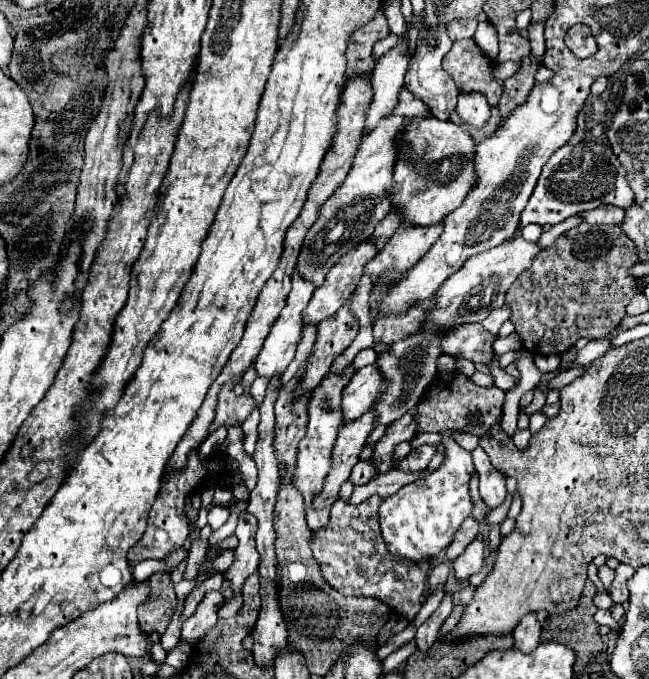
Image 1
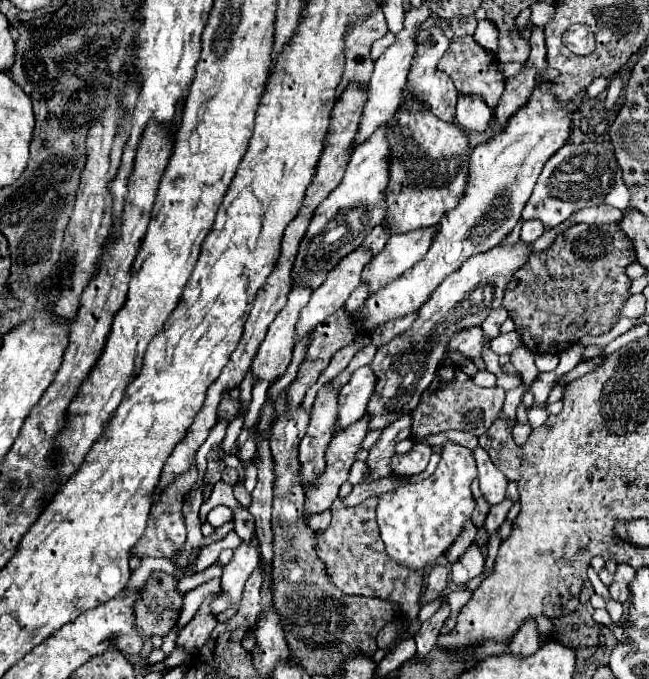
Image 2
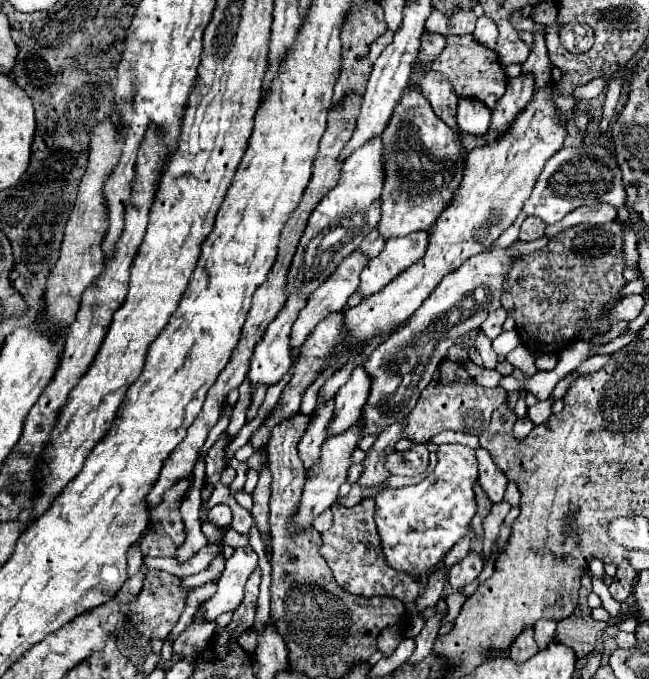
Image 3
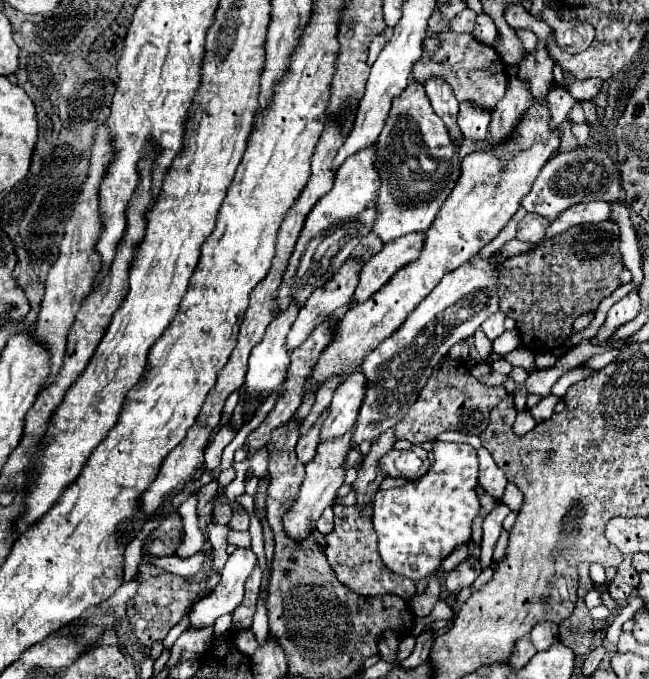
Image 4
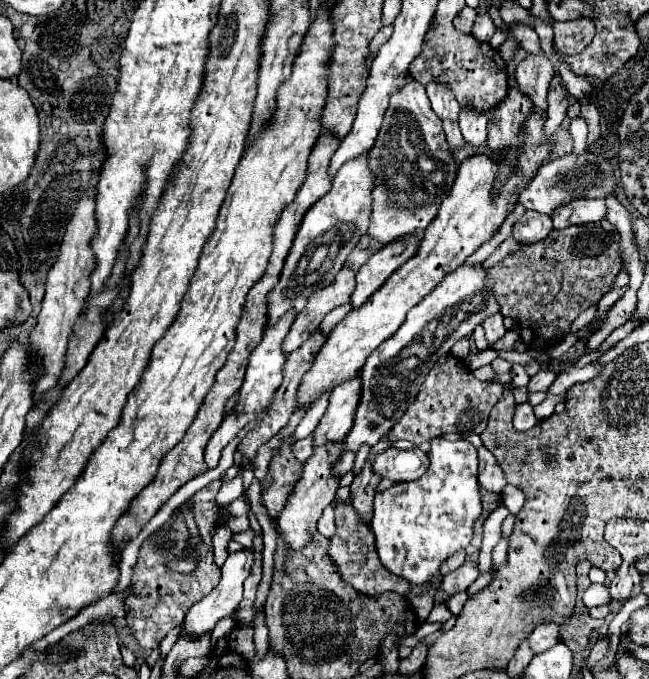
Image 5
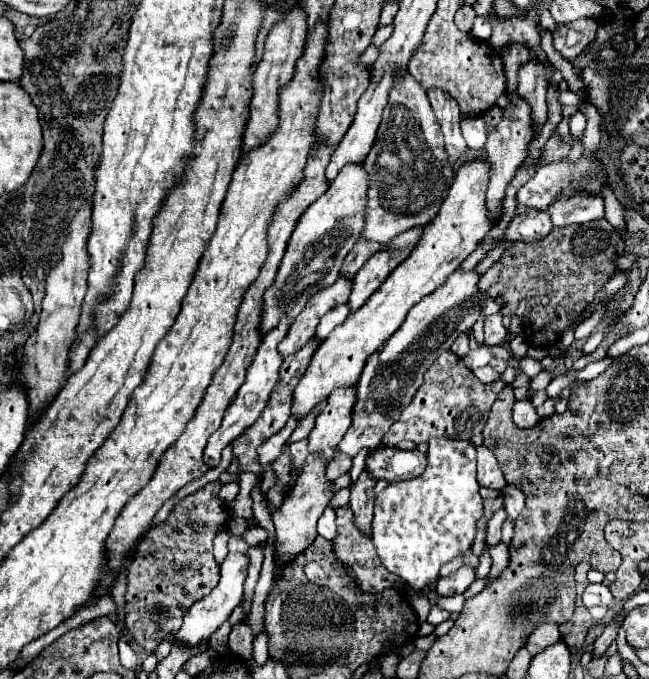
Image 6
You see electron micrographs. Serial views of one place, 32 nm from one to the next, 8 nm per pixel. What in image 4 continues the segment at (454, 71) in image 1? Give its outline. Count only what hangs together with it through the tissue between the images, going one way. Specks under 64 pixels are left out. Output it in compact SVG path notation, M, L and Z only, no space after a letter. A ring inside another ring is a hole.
M442 32L436 36L442 40L440 50L436 54L422 54L422 58L414 64L414 78L418 82L424 82L424 78L430 78L432 70L432 74L448 80L458 102L474 102L486 110L494 110L496 102L506 94L508 84L506 66L500 62L498 52L486 44L476 42L472 34Z

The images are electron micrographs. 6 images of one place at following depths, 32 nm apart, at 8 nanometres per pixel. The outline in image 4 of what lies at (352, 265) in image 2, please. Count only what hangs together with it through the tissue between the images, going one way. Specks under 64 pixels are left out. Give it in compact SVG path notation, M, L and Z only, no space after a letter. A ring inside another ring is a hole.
M350 256L344 266L340 266L340 270L324 284L320 286L314 294L310 294L310 298L306 300L304 308L300 310L296 322L292 324L292 330L288 334L288 350L292 352L294 348L298 348L304 338L308 338L308 334L328 316L332 314L336 308L346 306L358 286L358 274L362 270L362 262L358 262L354 256Z

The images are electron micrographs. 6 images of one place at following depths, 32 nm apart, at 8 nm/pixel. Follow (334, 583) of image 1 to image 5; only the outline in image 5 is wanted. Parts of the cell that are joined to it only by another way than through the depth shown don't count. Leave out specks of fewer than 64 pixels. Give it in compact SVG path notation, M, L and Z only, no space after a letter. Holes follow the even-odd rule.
M336 504L336 532L330 536L330 546L328 546L328 556L336 564L336 570L344 582L354 586L356 592L366 594L366 596L376 596L384 592L398 592L400 596L408 596L412 592L412 584L406 578L400 578L388 570L384 570L378 554L376 554L376 538L374 532L368 524L358 518L358 512L348 506L348 504Z

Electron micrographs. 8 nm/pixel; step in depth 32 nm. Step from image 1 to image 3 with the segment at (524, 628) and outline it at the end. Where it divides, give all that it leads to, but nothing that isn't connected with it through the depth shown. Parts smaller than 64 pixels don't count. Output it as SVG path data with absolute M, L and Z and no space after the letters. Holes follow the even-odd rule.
M528 628L524 630L520 636L516 636L516 640L510 646L510 656L516 662L526 662L530 656L534 656L538 652L536 640L534 640L534 630Z

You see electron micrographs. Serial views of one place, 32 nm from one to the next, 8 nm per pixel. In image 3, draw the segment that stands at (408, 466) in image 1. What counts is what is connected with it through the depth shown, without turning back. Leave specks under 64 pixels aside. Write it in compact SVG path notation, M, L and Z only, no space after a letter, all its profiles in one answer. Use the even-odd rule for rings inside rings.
M414 444L408 452L394 452L386 458L386 468L392 474L416 476L428 468L428 448L424 444Z

